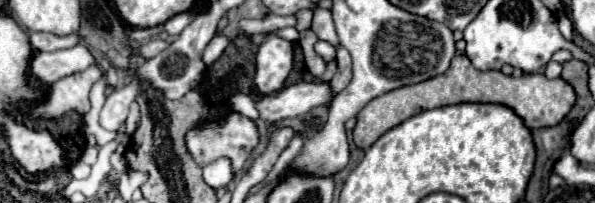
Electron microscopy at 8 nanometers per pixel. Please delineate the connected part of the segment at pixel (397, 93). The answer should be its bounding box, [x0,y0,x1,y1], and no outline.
[352,56,574,150]

